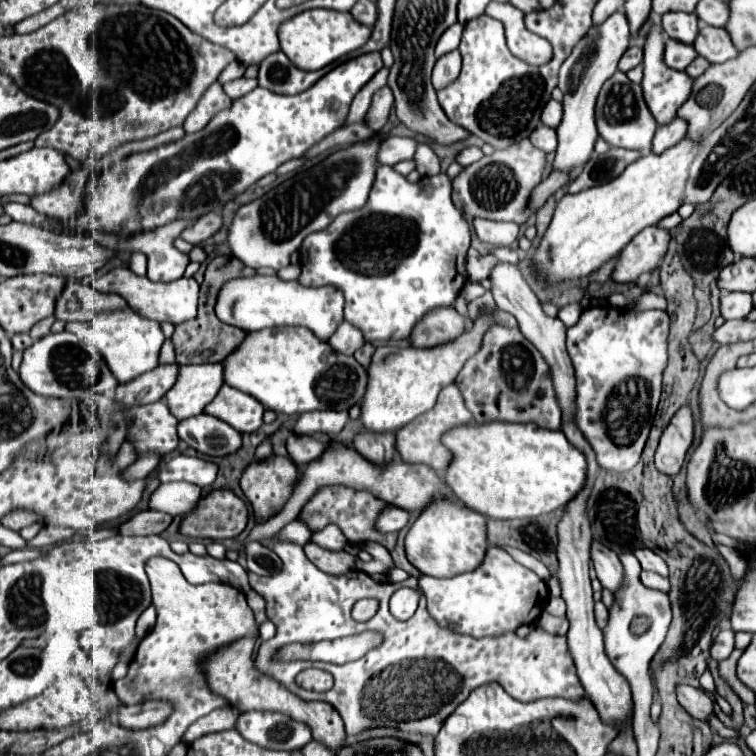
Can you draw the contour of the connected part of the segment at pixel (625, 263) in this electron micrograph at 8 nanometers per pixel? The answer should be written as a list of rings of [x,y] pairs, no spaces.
[[[658,225],[646,227],[640,231],[630,245],[622,249],[618,267],[612,273],[612,279],[618,283],[634,283],[640,275],[652,273],[662,265],[670,243],[670,233]]]

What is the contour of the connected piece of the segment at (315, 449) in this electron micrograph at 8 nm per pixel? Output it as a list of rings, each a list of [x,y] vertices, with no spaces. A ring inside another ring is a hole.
[[[290,435],[286,441],[286,449],[290,453],[290,459],[296,465],[306,465],[310,461],[316,461],[322,457],[322,453],[328,449],[330,437],[328,435]]]

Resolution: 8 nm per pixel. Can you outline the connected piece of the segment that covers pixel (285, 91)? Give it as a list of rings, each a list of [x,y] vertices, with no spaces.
[[[274,53],[266,57],[260,65],[258,73],[258,85],[264,89],[270,89],[274,93],[282,95],[298,95],[312,87],[320,77],[324,77],[328,69],[320,71],[302,71],[294,67],[294,63],[282,53]]]

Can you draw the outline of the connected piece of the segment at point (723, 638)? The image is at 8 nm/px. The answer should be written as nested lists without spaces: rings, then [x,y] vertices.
[[[726,629],[726,631],[720,631],[716,641],[712,643],[712,649],[710,649],[710,655],[718,661],[722,659],[728,659],[730,653],[734,651],[734,631],[732,629]]]

